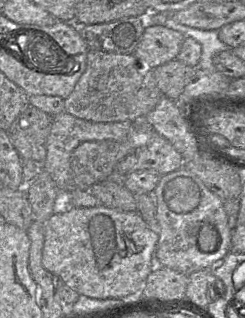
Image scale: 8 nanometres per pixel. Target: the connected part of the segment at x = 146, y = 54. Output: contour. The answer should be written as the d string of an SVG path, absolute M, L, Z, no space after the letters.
M147 24L133 55L153 70L177 59L185 36L163 25Z

